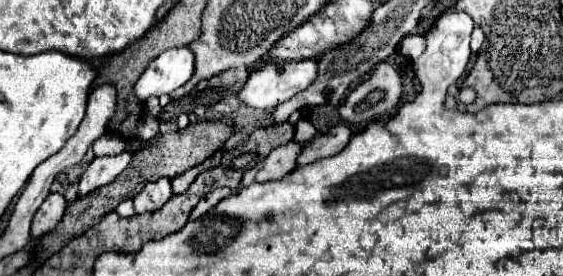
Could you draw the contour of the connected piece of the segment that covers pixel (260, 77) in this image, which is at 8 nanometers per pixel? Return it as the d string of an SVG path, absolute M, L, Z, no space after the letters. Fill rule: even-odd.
M317 59L285 63L283 69L275 63L265 63L263 69L249 75L239 99L249 107L275 109L279 103L305 91L317 79Z

